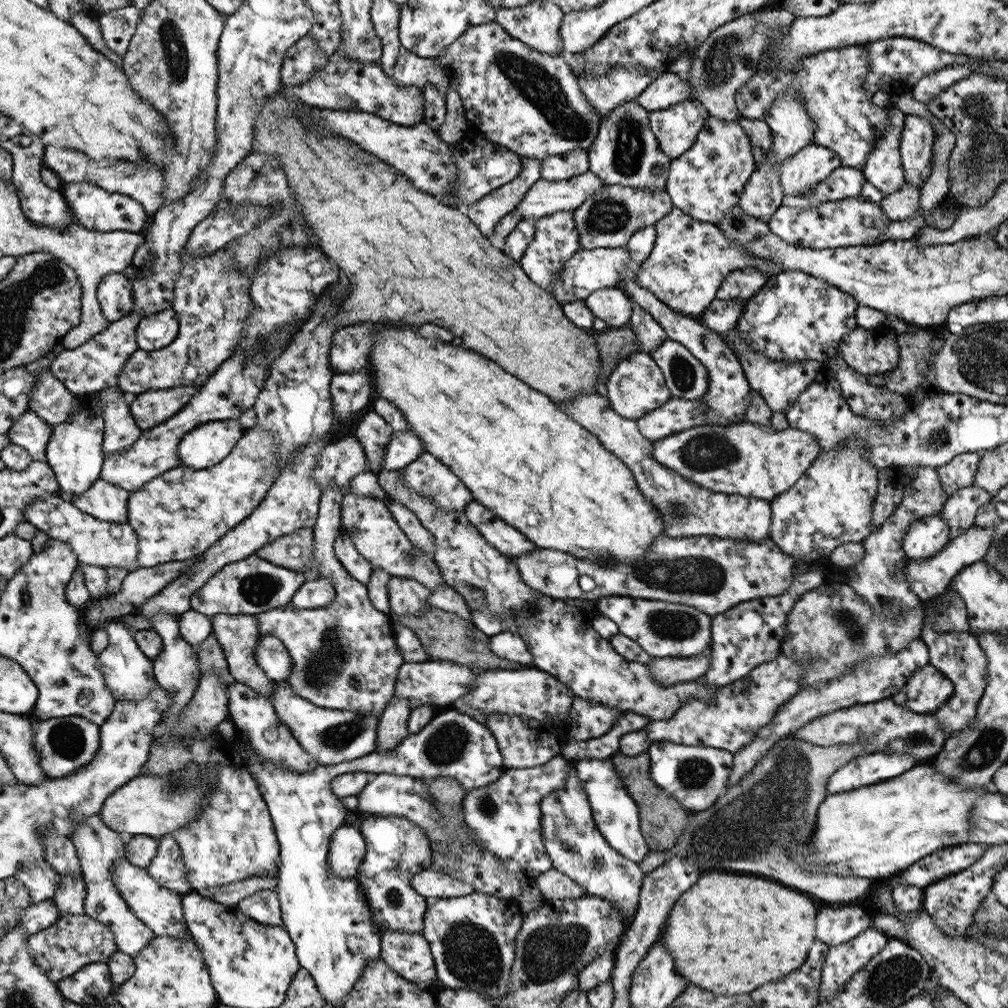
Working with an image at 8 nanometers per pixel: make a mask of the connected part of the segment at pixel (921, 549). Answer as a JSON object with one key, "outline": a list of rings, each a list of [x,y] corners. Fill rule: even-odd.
{"outline":[[[942,514],[919,519],[916,523],[912,523],[902,541],[906,560],[918,560],[919,558],[928,558],[938,554],[938,551],[942,550],[950,542],[949,532],[949,524],[944,523]]]}

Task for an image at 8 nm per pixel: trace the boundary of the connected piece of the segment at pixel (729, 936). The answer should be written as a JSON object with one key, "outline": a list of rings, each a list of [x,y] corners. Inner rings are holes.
{"outline":[[[704,872],[674,903],[662,930],[676,968],[692,984],[714,994],[752,993],[758,986],[796,970],[814,942],[818,908],[814,902],[782,884]]]}

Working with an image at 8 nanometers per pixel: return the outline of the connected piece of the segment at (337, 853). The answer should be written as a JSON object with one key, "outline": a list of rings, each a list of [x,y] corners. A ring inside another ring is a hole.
{"outline":[[[343,824],[334,832],[329,848],[329,871],[340,878],[356,877],[368,852],[368,843],[361,830]]]}

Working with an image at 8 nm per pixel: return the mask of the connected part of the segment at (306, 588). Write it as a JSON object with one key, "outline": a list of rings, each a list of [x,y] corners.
{"outline":[[[320,576],[315,581],[305,582],[293,596],[290,604],[300,610],[312,610],[328,606],[335,597],[335,588],[331,580]]]}

